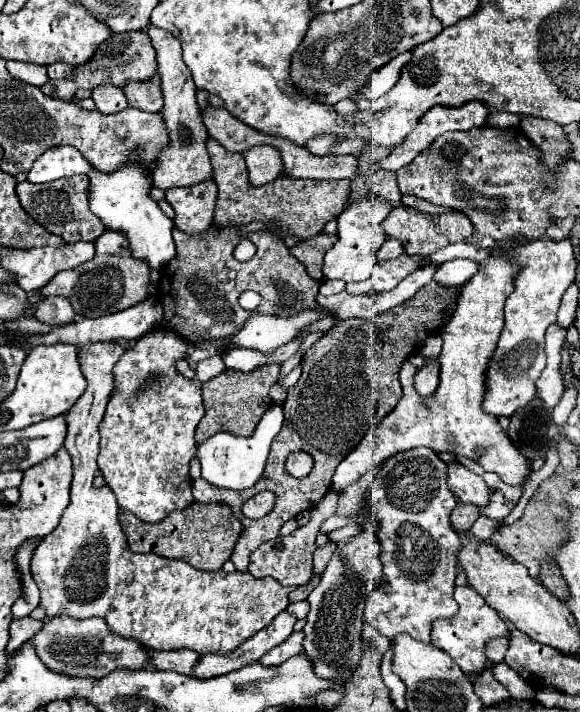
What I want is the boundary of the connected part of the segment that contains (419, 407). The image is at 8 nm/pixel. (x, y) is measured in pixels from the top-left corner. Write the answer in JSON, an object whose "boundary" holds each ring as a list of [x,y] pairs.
{"boundary":[[[491,257],[485,259],[481,271],[463,285],[457,309],[451,321],[443,327],[443,351],[439,355],[441,385],[431,397],[421,397],[417,391],[409,391],[409,383],[405,383],[401,373],[403,397],[397,407],[363,437],[357,449],[337,465],[333,473],[335,489],[345,489],[387,457],[413,447],[429,447],[435,453],[449,451],[453,455],[465,455],[479,461],[485,471],[497,473],[507,485],[525,487],[531,473],[531,461],[513,447],[497,417],[485,413],[481,407],[485,397],[485,371],[493,351],[497,349],[503,329],[503,303],[511,291],[511,263]]]}

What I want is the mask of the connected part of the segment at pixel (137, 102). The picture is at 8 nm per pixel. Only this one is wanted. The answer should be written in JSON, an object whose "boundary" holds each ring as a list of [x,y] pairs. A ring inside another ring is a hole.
{"boundary":[[[153,75],[151,79],[145,81],[125,81],[123,93],[129,105],[141,111],[159,113],[163,109],[163,91],[161,91],[159,75]]]}

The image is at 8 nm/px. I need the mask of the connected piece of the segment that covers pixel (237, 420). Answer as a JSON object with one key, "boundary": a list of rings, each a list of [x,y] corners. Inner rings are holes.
{"boundary":[[[267,365],[267,367],[257,367],[251,373],[243,371],[223,371],[215,379],[203,383],[203,403],[205,403],[205,417],[197,425],[195,431],[195,445],[201,445],[205,439],[219,431],[227,431],[239,437],[247,437],[255,431],[259,419],[263,413],[271,407],[269,399],[269,387],[277,381],[279,377],[279,365]]]}

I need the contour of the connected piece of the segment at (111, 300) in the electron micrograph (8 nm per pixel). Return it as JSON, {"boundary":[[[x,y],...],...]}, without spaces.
{"boundary":[[[105,229],[105,233],[95,241],[95,257],[85,261],[81,267],[59,271],[45,287],[37,291],[37,297],[65,297],[71,301],[77,315],[83,317],[103,317],[115,311],[127,309],[145,301],[149,295],[149,265],[147,261],[135,259],[123,231]]]}

